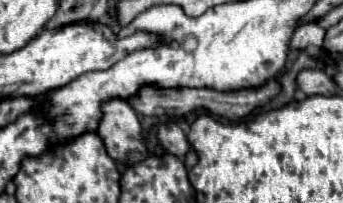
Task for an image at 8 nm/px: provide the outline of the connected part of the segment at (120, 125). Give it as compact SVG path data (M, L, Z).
M111 98L101 104L101 112L103 118L97 134L103 138L109 156L113 160L125 160L127 164L143 160L147 156L147 146L133 108L121 98Z

